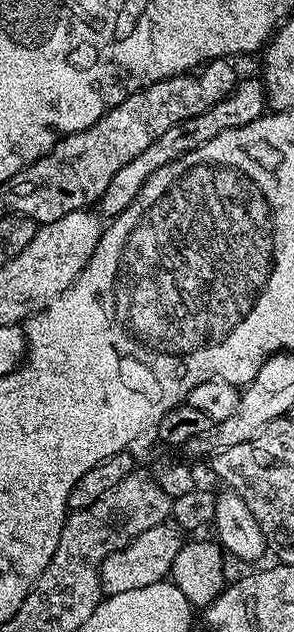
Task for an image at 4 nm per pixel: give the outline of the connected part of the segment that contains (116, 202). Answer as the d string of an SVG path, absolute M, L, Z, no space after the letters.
M243 77L238 83L238 89L232 91L224 100L220 100L220 104L212 104L208 112L200 112L200 116L192 116L168 128L168 132L164 132L160 140L152 140L152 144L148 144L148 148L144 148L144 152L140 152L136 160L124 164L124 168L120 168L116 176L112 176L112 184L108 184L104 192L100 203L101 217L112 220L117 214L124 212L124 208L128 208L128 204L132 204L132 200L136 200L136 196L142 191L148 176L164 168L164 164L172 164L172 160L192 152L192 148L200 148L200 144L212 140L212 136L220 136L220 132L228 132L228 128L240 128L244 124L252 124L252 120L261 118L267 110L266 89L262 86L261 77Z

